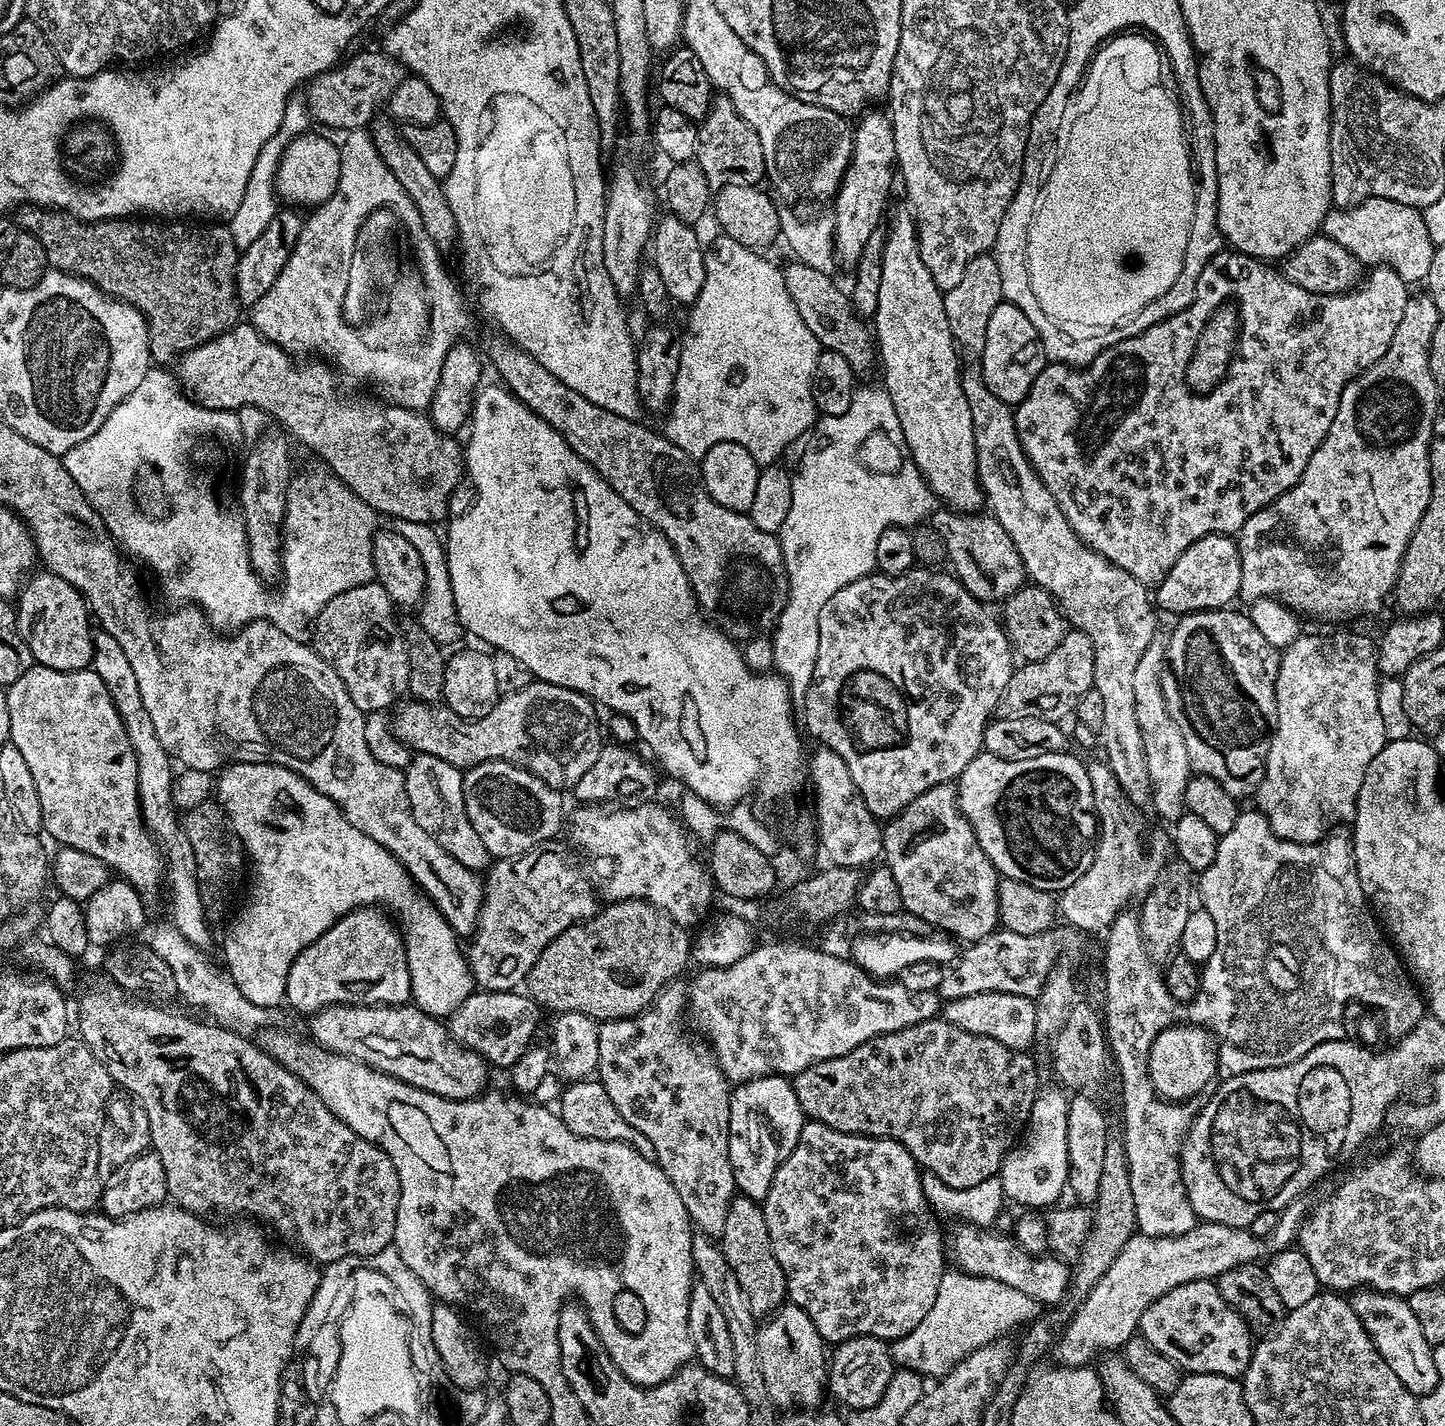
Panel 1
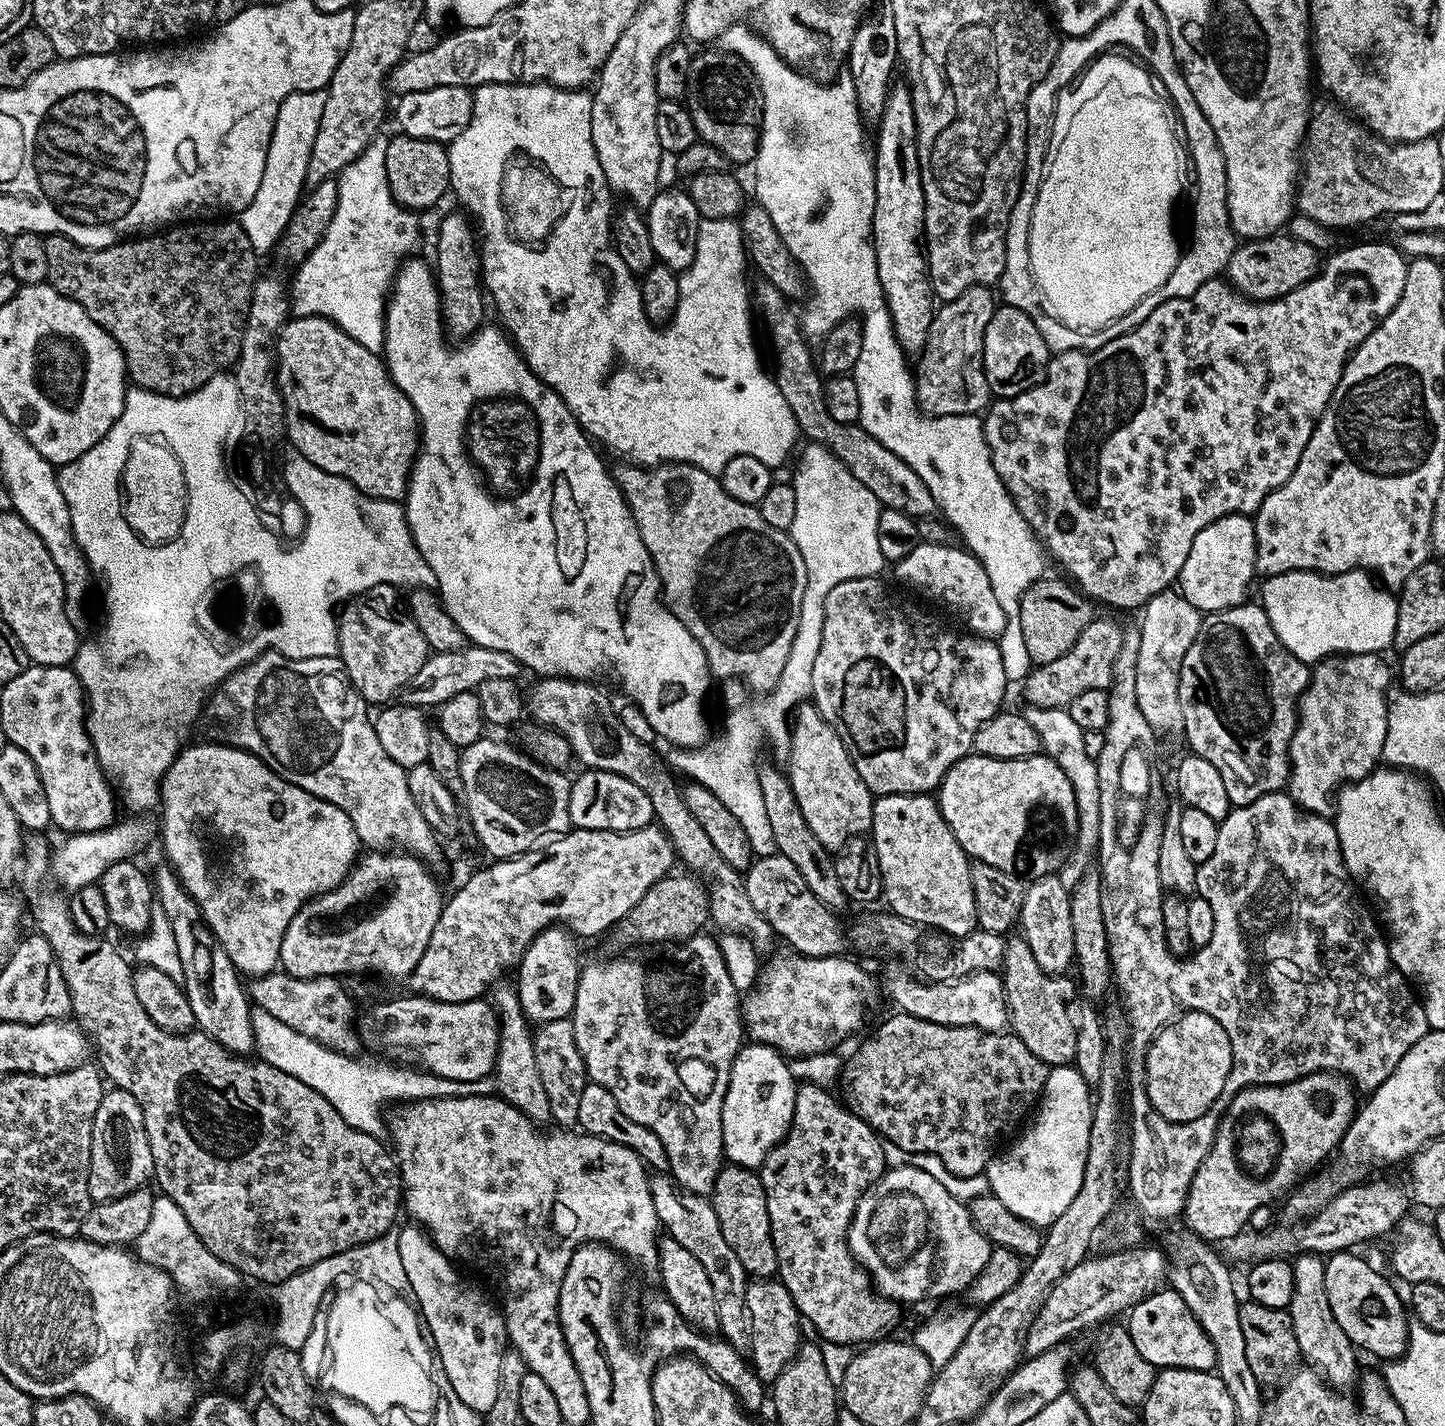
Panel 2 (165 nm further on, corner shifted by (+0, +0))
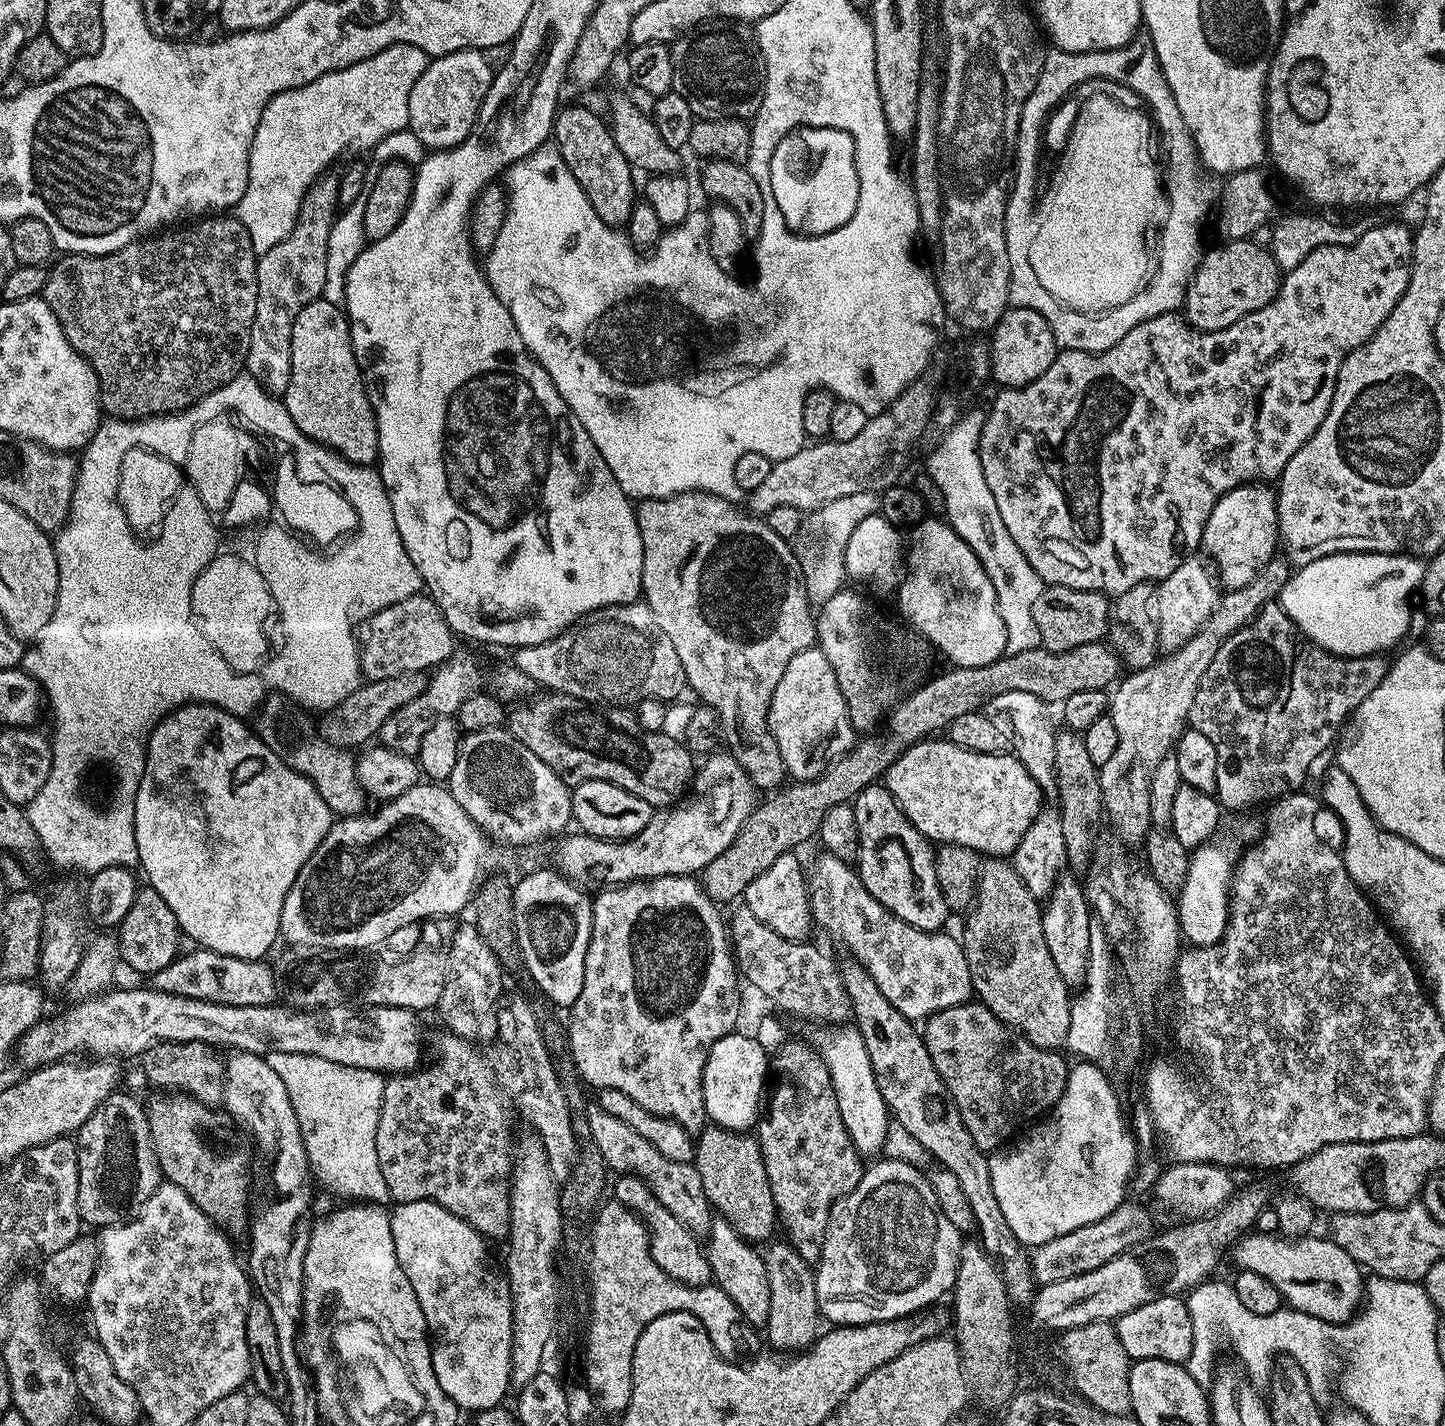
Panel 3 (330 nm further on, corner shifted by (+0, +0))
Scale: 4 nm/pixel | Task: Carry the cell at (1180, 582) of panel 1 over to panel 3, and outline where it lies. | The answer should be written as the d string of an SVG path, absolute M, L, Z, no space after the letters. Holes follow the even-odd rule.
M1243 484L1241 488L1230 490L1216 503L1210 518L1204 527L1202 552L1216 563L1220 571L1219 583L1225 589L1231 590L1246 586L1259 574L1265 566L1272 561L1278 552L1278 529L1276 526L1276 494L1271 487L1257 486L1256 484Z

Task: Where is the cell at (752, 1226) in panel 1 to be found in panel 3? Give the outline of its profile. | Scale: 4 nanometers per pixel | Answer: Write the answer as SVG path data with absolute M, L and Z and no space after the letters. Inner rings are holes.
M708 1126L695 1137L695 1141L694 1165L715 1215L730 1222L742 1239L753 1245L760 1246L760 1243L763 1245L771 1241L772 1231L778 1228L778 1217L774 1194L770 1194L770 1178L766 1178L759 1139L752 1134L731 1132L729 1128Z

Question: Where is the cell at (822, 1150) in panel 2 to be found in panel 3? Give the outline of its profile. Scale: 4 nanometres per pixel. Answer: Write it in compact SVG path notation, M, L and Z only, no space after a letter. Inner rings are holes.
M788 1042L782 1046L780 1052L774 1056L774 1080L776 1076L776 1089L771 1089L770 1095L766 1100L766 1111L763 1113L762 1119L758 1124L758 1139L760 1141L760 1149L762 1150L762 1158L766 1166L766 1178L770 1178L770 1194L774 1194L774 1206L776 1207L776 1215L779 1223L782 1225L782 1232L786 1235L787 1243L798 1252L801 1258L809 1262L819 1261L820 1251L822 1250L822 1242L826 1234L826 1226L830 1218L830 1210L834 1206L834 1202L841 1196L850 1194L850 1190L854 1190L854 1186L858 1186L858 1182L862 1178L866 1167L865 1161L862 1159L862 1153L856 1148L852 1141L852 1135L846 1130L842 1114L838 1114L838 1098L836 1097L836 1088L832 1084L830 1078L830 1070L826 1070L826 1062L821 1058L820 1053L816 1051L811 1043L794 1044Z

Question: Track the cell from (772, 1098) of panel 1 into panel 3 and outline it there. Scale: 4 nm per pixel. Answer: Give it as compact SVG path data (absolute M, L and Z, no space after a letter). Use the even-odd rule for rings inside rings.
M731 1032L729 1036L723 1036L714 1042L706 1058L702 1090L706 1114L715 1127L747 1133L757 1127L762 1116L762 1101L766 1096L764 1079L767 1076L769 1079L770 1076L770 1056L756 1041L755 1035L743 1036L742 1032Z

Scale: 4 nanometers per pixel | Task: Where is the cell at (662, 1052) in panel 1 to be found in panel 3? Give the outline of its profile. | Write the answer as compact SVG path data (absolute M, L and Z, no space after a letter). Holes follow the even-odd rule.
M659 876L653 880L636 880L632 884L622 884L614 888L605 888L599 893L600 897L592 900L592 933L586 950L586 970L582 978L582 994L578 994L578 1002L570 1009L570 1017L566 1020L569 1050L581 1080L589 1089L613 1088L622 1090L622 1094L630 1094L638 1106L650 1110L650 1114L668 1118L678 1122L693 1134L704 1131L709 1123L706 1114L706 1102L702 1090L702 1078L706 1058L718 1042L718 1038L729 1036L737 1031L740 1020L740 984L738 969L732 954L732 945L726 927L725 917L720 917L717 901L705 895L703 887L695 884L692 876Z

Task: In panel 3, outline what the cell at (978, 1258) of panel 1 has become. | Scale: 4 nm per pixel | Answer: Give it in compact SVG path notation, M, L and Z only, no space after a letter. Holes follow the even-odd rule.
M880 1158L877 1164L869 1163L864 1169L862 1178L850 1194L841 1196L834 1202L830 1210L830 1218L826 1226L826 1234L822 1242L820 1258L815 1265L816 1274L816 1297L820 1307L820 1315L825 1321L829 1320L832 1326L847 1326L850 1324L873 1324L883 1320L893 1320L899 1316L909 1316L912 1312L919 1312L929 1306L940 1302L944 1295L951 1293L956 1287L956 1275L960 1266L960 1249L962 1247L962 1234L954 1226L950 1226L946 1214L942 1214L942 1206L938 1206L938 1198L932 1189L931 1179L923 1176L915 1163L905 1160Z

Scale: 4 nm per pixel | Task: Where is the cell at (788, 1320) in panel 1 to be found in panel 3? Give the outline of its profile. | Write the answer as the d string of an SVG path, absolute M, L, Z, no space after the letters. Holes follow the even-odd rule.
M719 1218L714 1219L707 1234L706 1251L716 1287L728 1295L730 1302L734 1302L738 1310L742 1310L753 1328L763 1329L770 1318L770 1278L763 1255L749 1241L743 1240L738 1230L730 1226L730 1222Z

